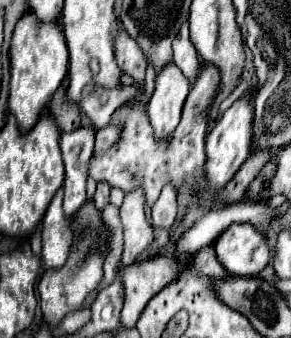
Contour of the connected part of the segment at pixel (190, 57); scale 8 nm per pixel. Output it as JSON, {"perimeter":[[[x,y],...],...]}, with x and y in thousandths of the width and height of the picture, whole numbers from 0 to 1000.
{"perimeter":[[[632,65],[632,77],[619,77],[619,101],[591,124],[591,148],[598,148],[598,189],[625,207],[625,219],[653,243],[667,243],[667,231],[680,219],[680,195],[687,195],[687,166],[646,112],[639,65]]]}

